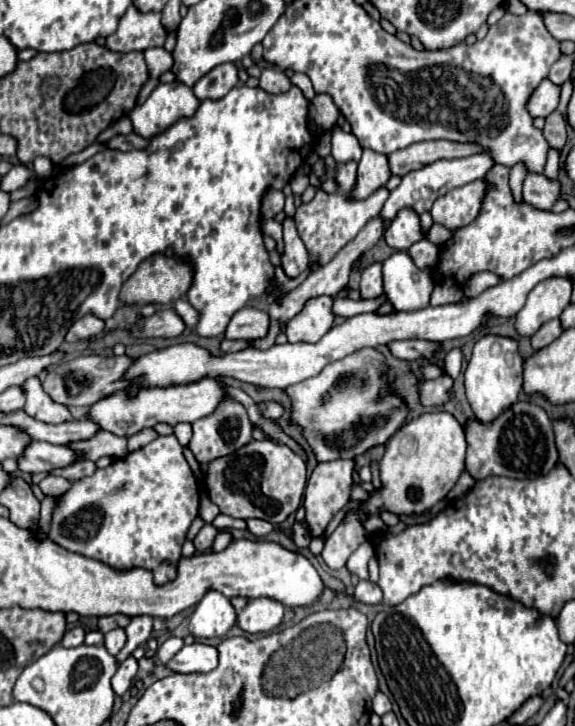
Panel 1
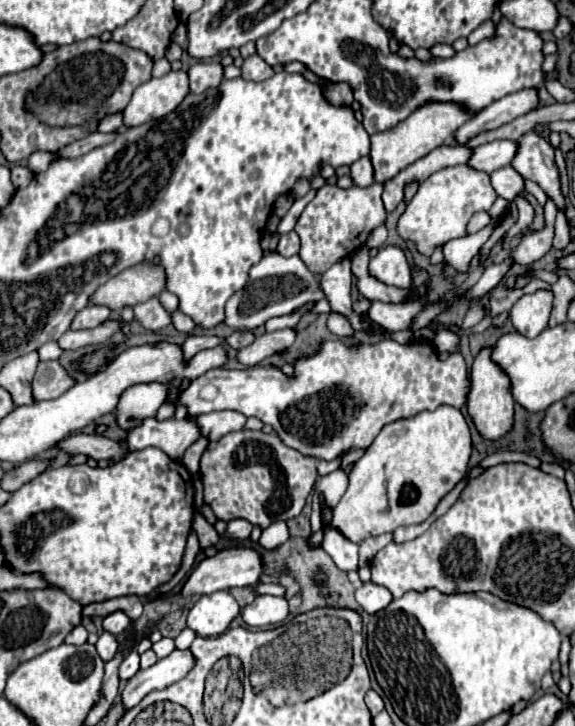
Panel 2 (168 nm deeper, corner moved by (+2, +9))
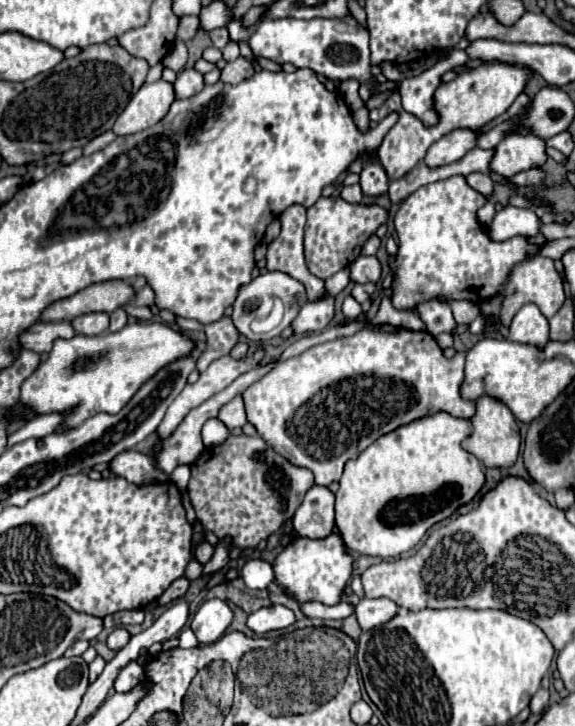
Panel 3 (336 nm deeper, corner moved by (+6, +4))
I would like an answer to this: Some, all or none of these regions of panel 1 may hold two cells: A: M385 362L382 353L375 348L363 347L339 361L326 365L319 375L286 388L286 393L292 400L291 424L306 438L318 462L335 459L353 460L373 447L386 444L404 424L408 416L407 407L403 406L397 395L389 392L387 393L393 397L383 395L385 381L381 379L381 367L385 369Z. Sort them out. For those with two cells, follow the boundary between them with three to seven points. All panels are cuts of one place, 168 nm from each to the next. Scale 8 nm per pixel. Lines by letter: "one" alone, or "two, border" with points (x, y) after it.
A: one

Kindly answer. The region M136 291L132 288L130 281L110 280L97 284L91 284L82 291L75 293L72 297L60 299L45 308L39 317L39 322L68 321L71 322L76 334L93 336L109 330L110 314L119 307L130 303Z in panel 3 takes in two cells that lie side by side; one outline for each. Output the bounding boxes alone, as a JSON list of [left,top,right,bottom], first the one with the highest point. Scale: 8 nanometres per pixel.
[[39,280,136,322],[71,312,110,336]]

